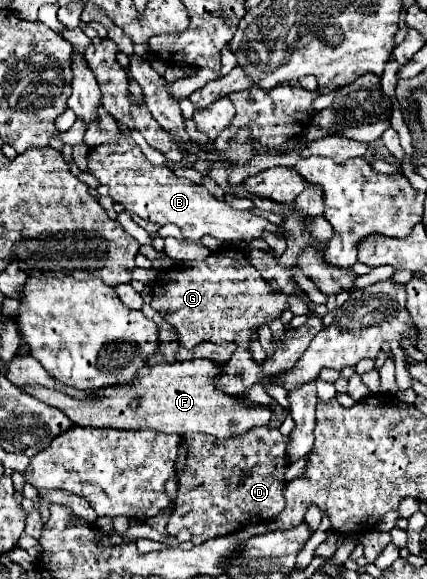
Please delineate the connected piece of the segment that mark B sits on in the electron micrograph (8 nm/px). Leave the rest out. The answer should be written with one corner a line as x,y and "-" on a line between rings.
128,135
92,149
96,149
90,157
92,175
102,185
110,187
110,197
116,203
124,205
126,211
142,217
144,221
158,225
174,223
182,229
182,235
192,241
198,241
204,235
216,237
220,241
254,241
262,239
264,233
288,237
288,231
282,225
274,225
252,211
236,211
228,203
218,201
212,193
208,193
204,185
194,185
182,177
176,177
168,167
152,165

